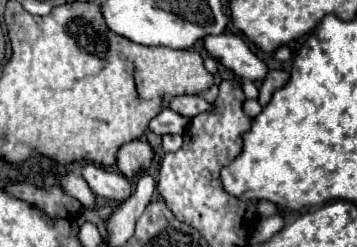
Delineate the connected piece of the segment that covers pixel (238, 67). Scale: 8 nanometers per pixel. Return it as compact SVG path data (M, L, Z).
M206 36L204 46L212 54L212 58L216 58L224 68L232 70L240 78L262 82L268 74L268 66L248 48L248 44L240 36Z

